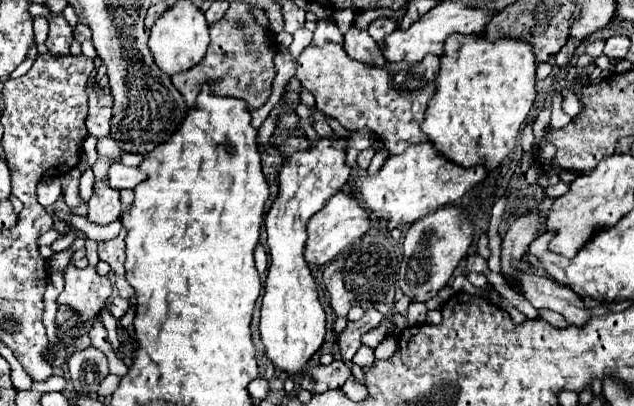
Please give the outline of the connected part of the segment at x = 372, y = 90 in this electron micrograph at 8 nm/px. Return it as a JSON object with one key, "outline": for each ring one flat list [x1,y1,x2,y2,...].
{"outline":[[323,18,317,20,313,42,301,52,297,62,299,68,295,78,315,96,317,108,337,118,349,132,363,126,371,128,391,154,401,154,409,144,427,140,425,134,421,134,421,122,425,106,435,90,435,76,439,70,437,56,425,56,419,64,385,62,381,68,369,66,345,54,339,28,329,18]]}

